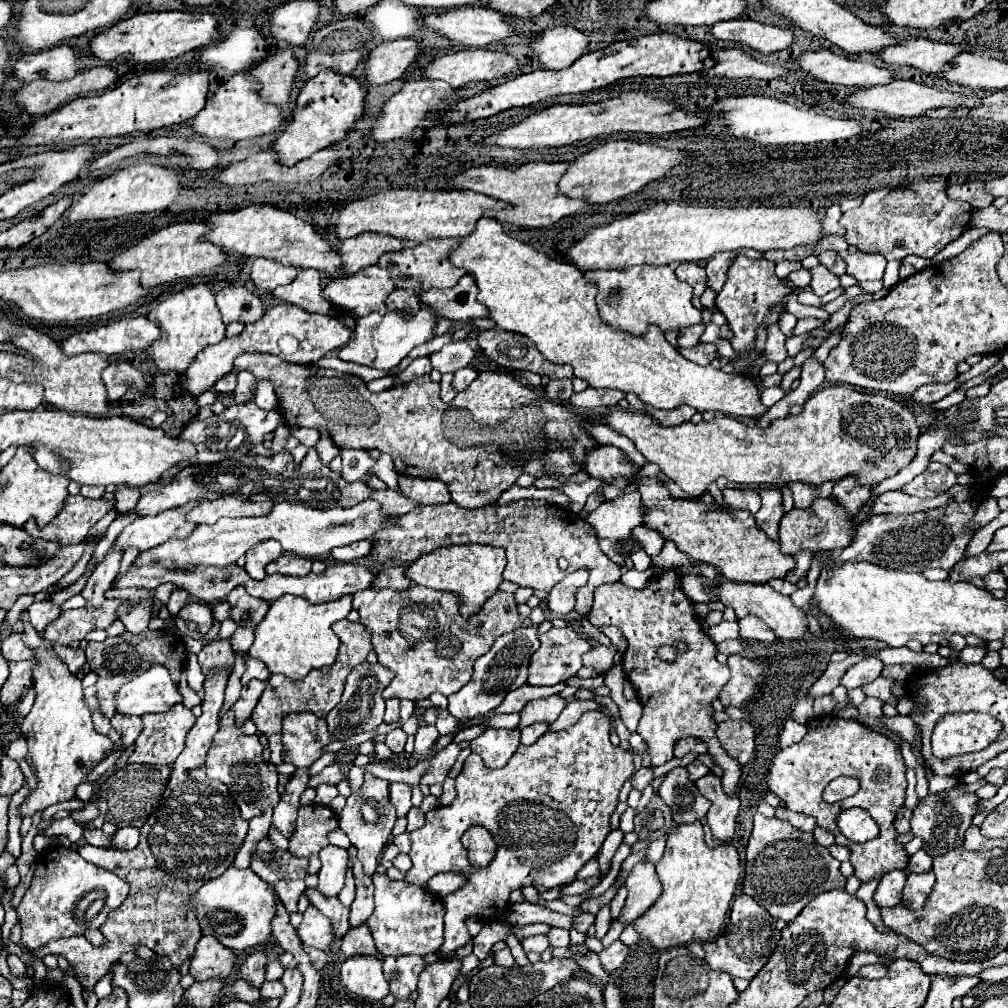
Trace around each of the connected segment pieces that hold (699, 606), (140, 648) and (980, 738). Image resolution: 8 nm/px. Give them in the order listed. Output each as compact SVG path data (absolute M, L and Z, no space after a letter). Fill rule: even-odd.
M711 602L711 603L693 603L694 604L694 610L696 614L700 617L705 617L710 611L712 610L724 610L724 605L720 602Z
M144 630L142 634L124 632L120 636L106 638L104 642L88 642L86 662L98 674L96 688L98 688L100 710L106 718L112 718L116 714L116 694L124 682L140 676L152 664L166 666L172 678L178 680L186 666L186 648L184 648L184 642L174 632L168 632L168 630Z
M946 714L934 727L931 745L934 756L952 758L966 752L978 752L992 744L1000 734L1002 724L990 714Z

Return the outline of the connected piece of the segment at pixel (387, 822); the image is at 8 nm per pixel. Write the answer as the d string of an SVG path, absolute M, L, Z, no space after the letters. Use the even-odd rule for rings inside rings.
M366 772L364 784L360 786L360 790L356 790L348 796L348 802L338 816L340 818L340 830L350 838L352 846L356 846L358 860L362 862L364 874L368 874L368 876L372 876L376 872L376 866L380 862L380 854L382 854L384 846L388 844L394 822L398 818L396 812L392 810L390 798L388 798L388 786L390 786L390 782Z

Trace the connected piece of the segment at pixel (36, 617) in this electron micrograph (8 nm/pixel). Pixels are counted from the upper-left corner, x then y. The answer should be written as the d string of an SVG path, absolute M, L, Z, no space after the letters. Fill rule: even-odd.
M44 600L44 602L34 602L30 608L28 608L28 616L30 616L30 622L32 626L42 632L52 620L56 620L60 616L60 606L56 606L54 602L50 600Z

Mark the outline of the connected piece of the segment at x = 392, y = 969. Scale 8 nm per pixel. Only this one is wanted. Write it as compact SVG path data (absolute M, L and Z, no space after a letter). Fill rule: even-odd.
M388 956L384 958L384 974L390 978L390 992L396 1000L408 1000L416 990L418 976L426 968L424 956Z

